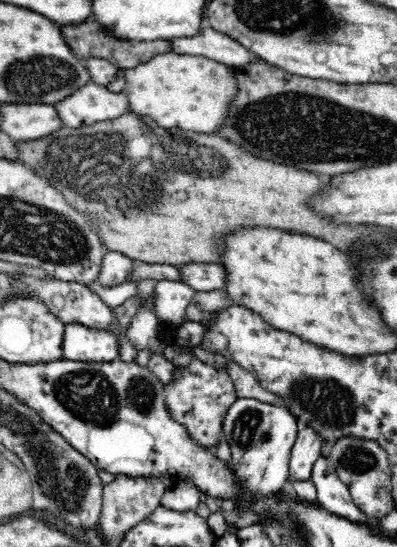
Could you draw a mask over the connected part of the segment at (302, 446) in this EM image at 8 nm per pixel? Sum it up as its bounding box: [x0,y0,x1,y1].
[287,430,321,484]

